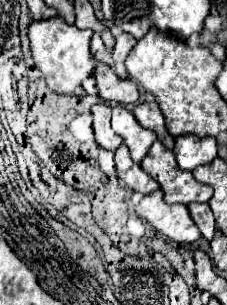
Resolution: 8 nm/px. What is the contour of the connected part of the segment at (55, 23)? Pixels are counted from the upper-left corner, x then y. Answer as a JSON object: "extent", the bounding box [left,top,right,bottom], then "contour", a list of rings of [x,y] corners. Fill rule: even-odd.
{"extent":[28,17,94,95],"contour":[[[60,17],[30,23],[28,39],[30,39],[30,49],[32,49],[32,59],[36,67],[42,71],[52,91],[62,93],[62,95],[74,93],[74,89],[88,75],[92,75],[94,63],[92,63],[92,53],[90,53],[90,37],[92,37],[92,31],[78,29],[76,25],[68,25]]]}

